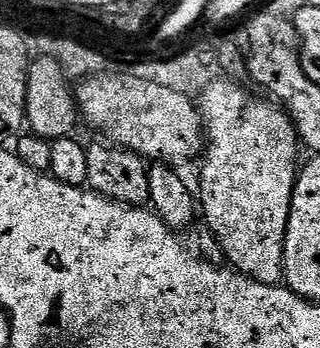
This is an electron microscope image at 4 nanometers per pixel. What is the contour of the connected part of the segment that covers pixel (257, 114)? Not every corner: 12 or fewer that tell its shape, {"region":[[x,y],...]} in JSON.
{"region":[[208,82],[201,219],[258,283],[283,270],[297,178],[285,110]]}

